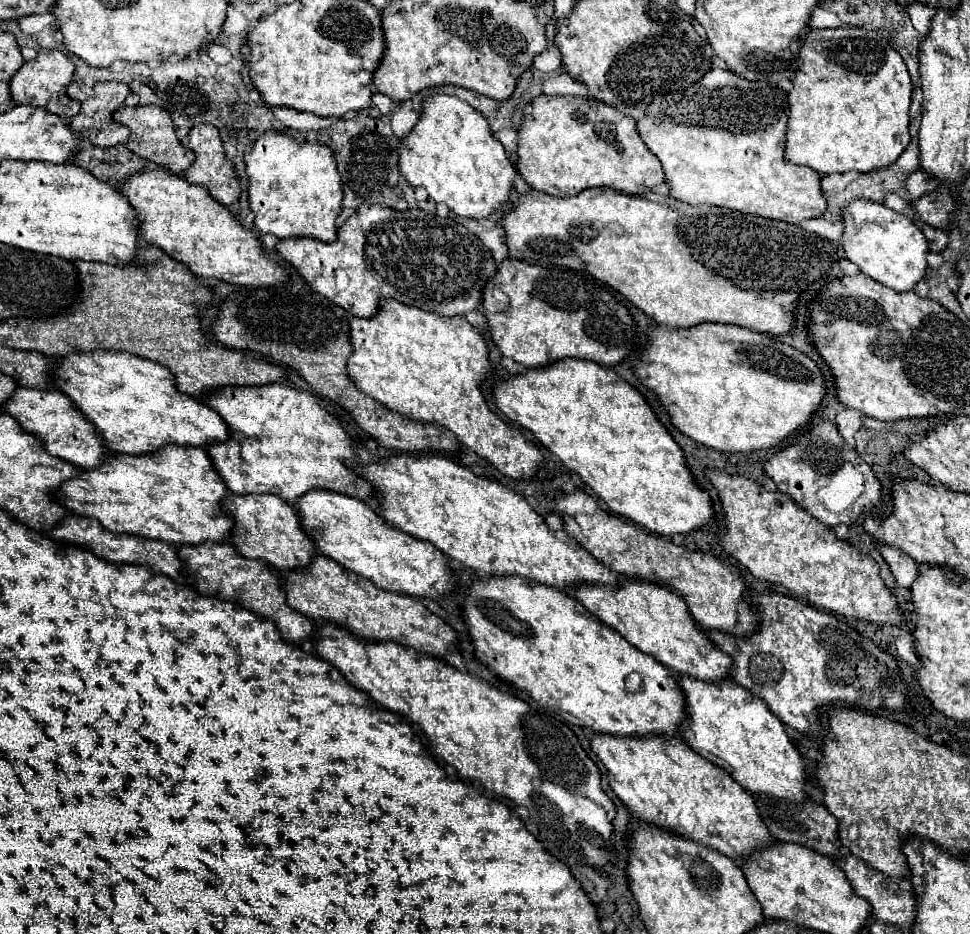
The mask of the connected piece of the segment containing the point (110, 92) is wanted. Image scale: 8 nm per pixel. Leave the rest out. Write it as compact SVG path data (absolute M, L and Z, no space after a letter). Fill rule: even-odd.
M71 82L69 88L67 88L67 96L81 102L79 114L69 120L71 128L75 132L83 134L83 138L87 142L91 142L95 146L101 146L101 148L107 148L107 146L113 146L113 144L125 144L127 138L129 138L129 130L123 124L115 124L115 120L111 120L111 116L117 108L123 106L123 102L129 94L131 94L131 88L123 82L95 82L95 84L75 84L75 82Z

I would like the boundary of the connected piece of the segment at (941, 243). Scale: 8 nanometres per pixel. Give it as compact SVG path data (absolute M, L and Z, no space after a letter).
M923 226L921 230L923 230L923 234L925 234L927 240L929 240L931 252L943 252L943 250L947 248L947 244L949 244L947 232L943 232L943 230L939 230L939 228L931 228L931 226Z

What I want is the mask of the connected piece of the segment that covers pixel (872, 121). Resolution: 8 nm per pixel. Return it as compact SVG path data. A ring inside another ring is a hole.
M843 26L843 28L831 28L831 30L809 30L805 34L805 44L799 48L799 58L801 58L801 68L797 70L797 76L793 80L793 90L789 92L789 104L791 104L791 116L787 124L787 160L799 166L809 166L821 174L831 174L831 172L871 172L871 170L883 170L891 166L901 152L909 146L911 134L911 116L909 116L909 106L911 106L911 76L907 72L907 66L903 64L903 58L895 48L891 48L891 42L885 40L881 34L875 30L865 30L857 26Z

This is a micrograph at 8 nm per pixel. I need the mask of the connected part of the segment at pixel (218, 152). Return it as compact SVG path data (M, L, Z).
M199 124L199 126L191 128L189 136L185 136L181 142L195 152L195 162L187 168L185 180L191 184L205 186L211 192L211 196L217 202L221 202L223 206L235 204L241 194L241 178L235 174L235 164L225 156L219 130L213 124Z

